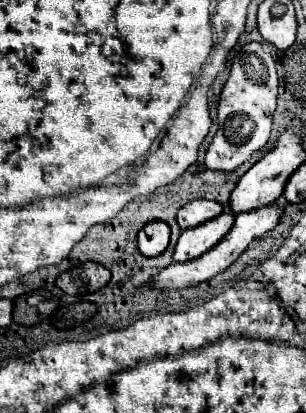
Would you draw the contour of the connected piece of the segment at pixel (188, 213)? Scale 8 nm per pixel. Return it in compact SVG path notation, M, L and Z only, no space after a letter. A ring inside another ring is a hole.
M206 198L192 200L178 210L178 226L182 230L188 230L188 228L200 226L208 220L214 220L220 214L222 214L222 204L218 204L214 200L206 200Z

